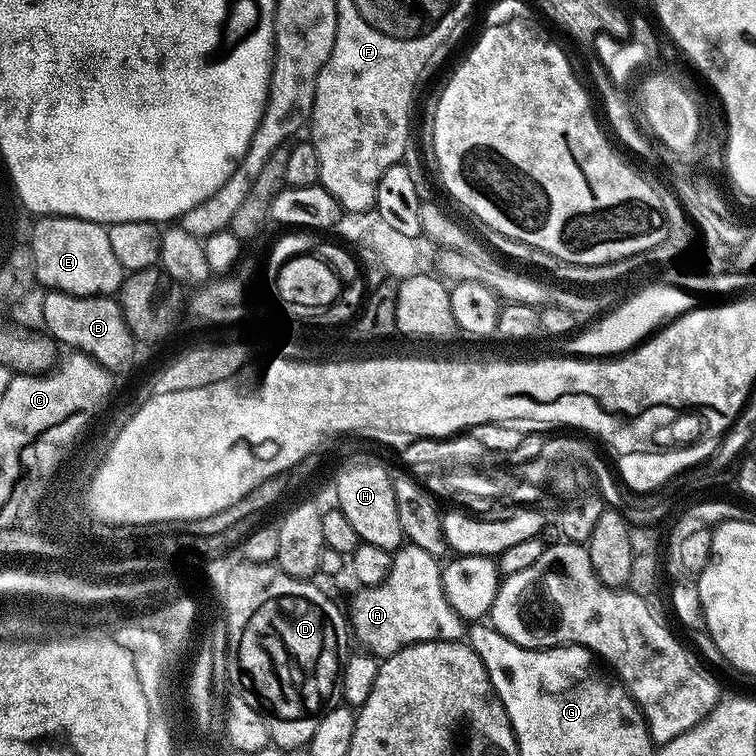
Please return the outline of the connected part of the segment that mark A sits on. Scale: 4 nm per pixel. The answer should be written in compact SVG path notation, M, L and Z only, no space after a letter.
M405 543L396 549L390 566L390 574L386 574L386 578L378 586L361 587L360 593L352 600L350 632L353 637L356 635L356 640L364 647L361 649L365 653L377 658L387 658L393 656L398 650L407 648L410 644L421 644L427 640L460 642L465 639L466 621L453 610L446 598L446 594L442 590L441 571L441 561L435 556L426 554L426 550L422 550L422 546Z

